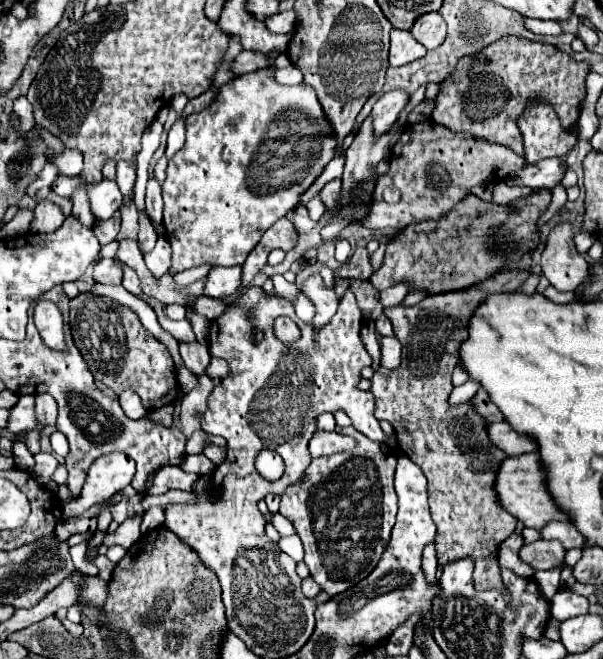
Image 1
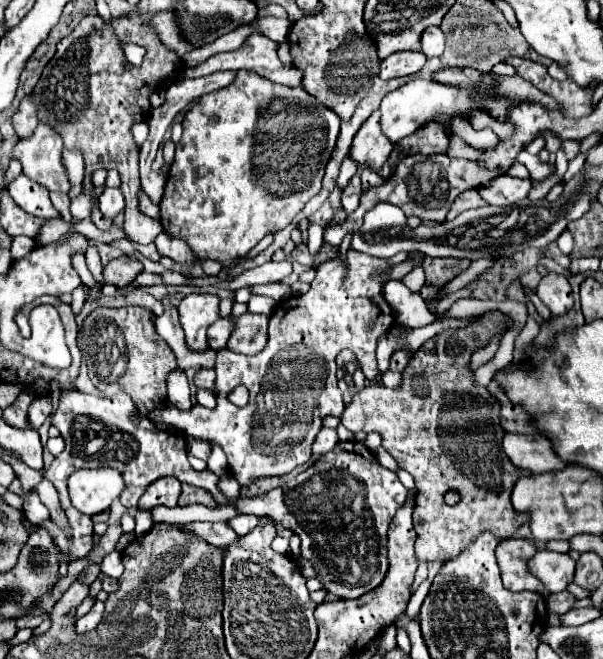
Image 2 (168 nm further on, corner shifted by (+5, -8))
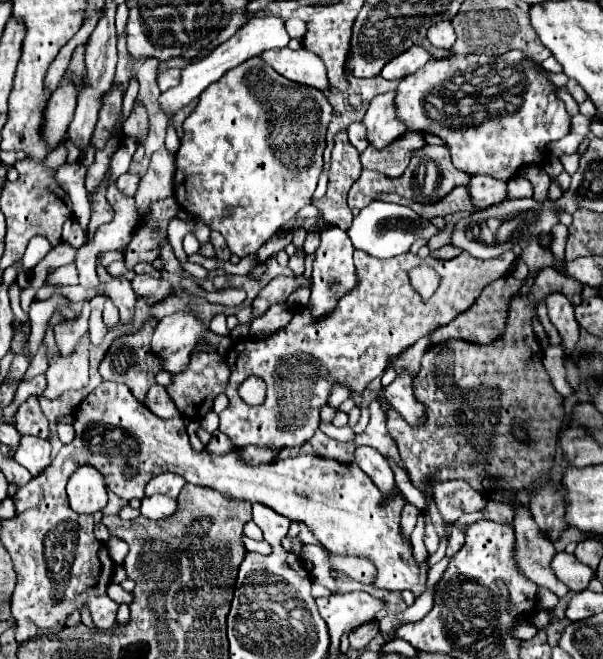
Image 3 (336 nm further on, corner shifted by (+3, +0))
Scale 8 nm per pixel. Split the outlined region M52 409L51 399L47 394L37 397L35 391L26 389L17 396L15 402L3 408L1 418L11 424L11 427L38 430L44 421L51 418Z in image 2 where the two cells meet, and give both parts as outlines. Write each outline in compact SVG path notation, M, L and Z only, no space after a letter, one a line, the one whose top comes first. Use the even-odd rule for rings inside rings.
M26 389L17 396L16 401L10 404L7 408L3 408L3 416L1 418L11 424L11 427L26 429L29 427L27 421L27 412L32 401L37 398L35 391Z
M47 394L38 396L31 402L29 411L27 412L27 421L29 421L29 428L31 430L38 430L44 424L44 421L51 418L52 413L51 399Z

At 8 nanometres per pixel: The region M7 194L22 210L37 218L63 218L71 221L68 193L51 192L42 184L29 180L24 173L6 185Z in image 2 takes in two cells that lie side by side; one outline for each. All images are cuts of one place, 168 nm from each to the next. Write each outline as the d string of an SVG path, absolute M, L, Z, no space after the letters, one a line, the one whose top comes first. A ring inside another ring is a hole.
M20 173L6 187L7 194L24 212L43 219L61 217L51 203L47 188L29 180L24 173Z
M49 191L49 198L51 200L51 203L60 213L61 218L66 219L67 221L71 221L71 217L69 215L69 197L68 193L61 193L61 192L51 192Z

